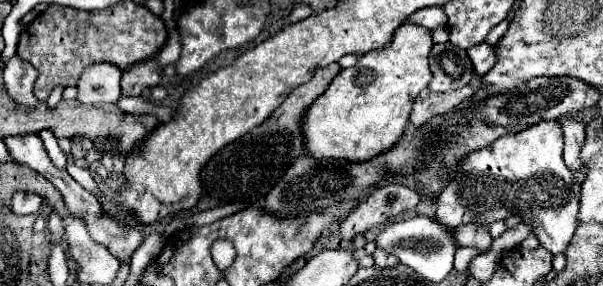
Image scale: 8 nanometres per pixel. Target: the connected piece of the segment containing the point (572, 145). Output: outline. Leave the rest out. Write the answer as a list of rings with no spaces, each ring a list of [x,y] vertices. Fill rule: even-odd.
[[[564,117],[560,121],[560,127],[564,133],[564,163],[568,165],[568,169],[576,171],[582,165],[578,153],[584,143],[584,125],[572,117]]]

